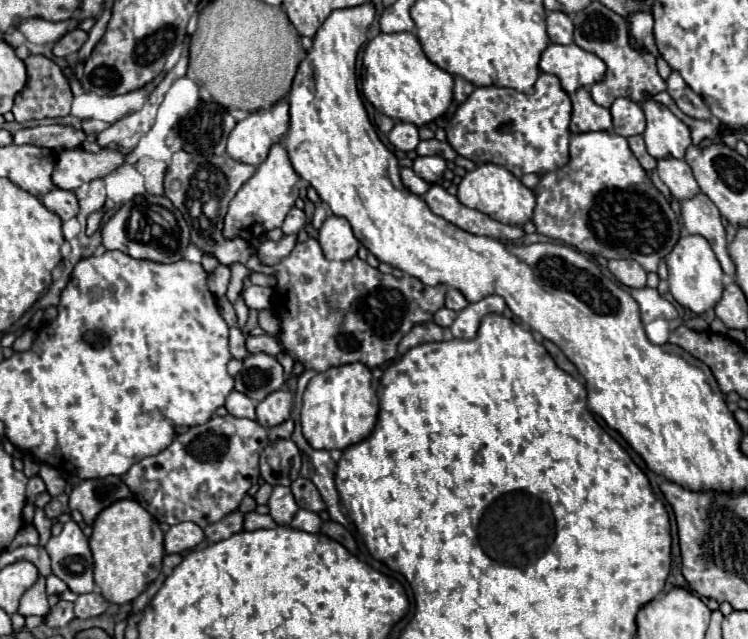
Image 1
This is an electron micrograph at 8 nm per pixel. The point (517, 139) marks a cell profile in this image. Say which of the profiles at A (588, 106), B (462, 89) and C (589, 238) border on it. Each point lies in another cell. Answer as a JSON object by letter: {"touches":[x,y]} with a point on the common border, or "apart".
{"A":{"touches":[570,114]},"B":{"touches":[468,96]},"C":{"touches":[567,161]}}

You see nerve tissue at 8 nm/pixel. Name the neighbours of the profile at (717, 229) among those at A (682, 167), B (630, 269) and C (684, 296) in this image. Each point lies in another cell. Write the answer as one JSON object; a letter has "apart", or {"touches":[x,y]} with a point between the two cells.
{"A":{"touches":[691,198]},"B":"apart","C":{"touches":[711,250]}}

